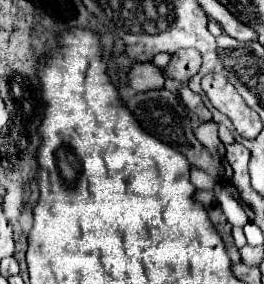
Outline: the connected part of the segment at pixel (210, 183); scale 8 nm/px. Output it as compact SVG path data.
M191 169L191 183L195 183L197 189L213 189L217 181L209 173L203 173L199 169Z

